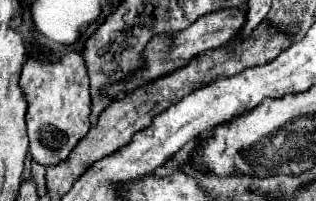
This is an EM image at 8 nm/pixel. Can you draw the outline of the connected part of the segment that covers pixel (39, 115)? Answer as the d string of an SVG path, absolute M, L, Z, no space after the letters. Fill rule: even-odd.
M73 50L71 54L61 56L57 62L29 58L21 70L19 84L25 90L29 104L25 120L29 134L29 152L33 160L43 166L63 162L91 128L91 94L83 54Z

